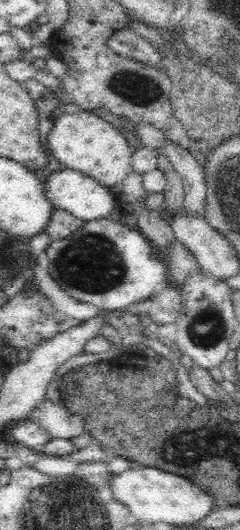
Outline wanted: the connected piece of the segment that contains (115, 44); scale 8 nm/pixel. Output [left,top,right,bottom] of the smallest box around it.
[107,26,164,69]

